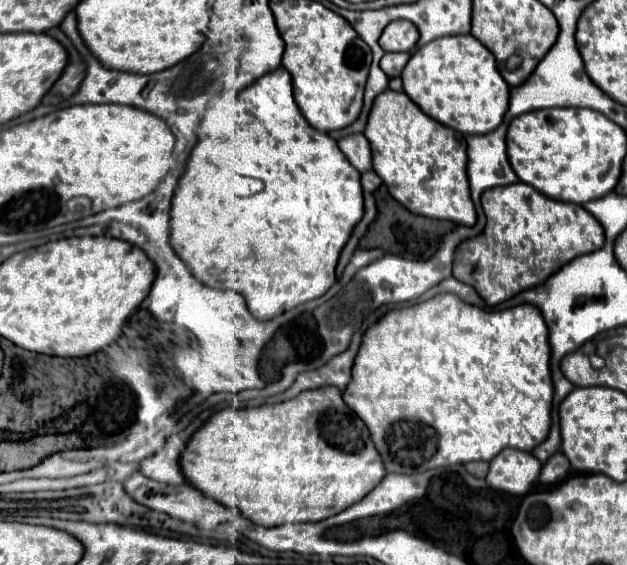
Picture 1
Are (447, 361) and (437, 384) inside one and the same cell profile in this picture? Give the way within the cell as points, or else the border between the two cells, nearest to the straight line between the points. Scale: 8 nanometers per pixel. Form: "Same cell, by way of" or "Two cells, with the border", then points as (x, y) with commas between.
Same cell, by way of (444, 375)

